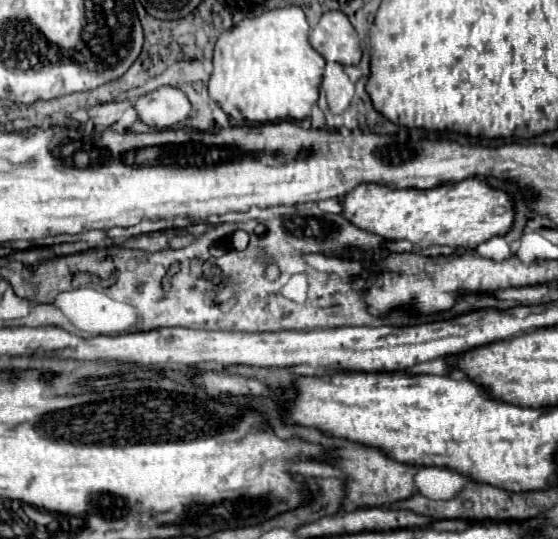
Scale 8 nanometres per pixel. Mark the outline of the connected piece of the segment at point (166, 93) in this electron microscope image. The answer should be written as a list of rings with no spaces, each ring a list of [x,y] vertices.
[[[161,86],[135,100],[139,120],[151,128],[171,128],[191,116],[189,98],[173,86]]]

